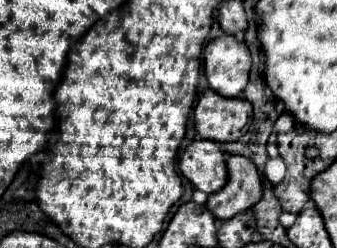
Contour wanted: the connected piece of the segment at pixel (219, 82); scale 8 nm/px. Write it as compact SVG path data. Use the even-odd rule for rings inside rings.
M219 36L205 46L203 62L209 86L217 94L227 98L243 96L251 72L251 52L245 42L231 36Z

